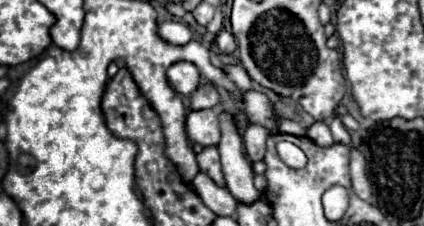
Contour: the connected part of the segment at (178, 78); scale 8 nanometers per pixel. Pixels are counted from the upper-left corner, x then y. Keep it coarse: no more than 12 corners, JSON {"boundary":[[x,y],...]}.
{"boundary":[[178,61],[168,69],[168,81],[182,95],[196,91],[196,65]]}

